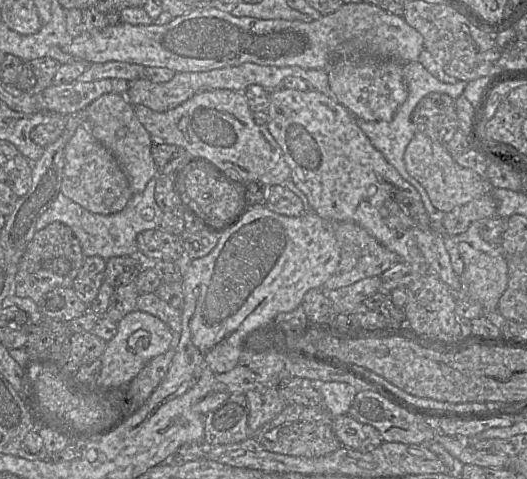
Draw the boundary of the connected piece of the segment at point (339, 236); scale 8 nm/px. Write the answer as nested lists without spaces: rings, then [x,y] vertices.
[[[333,221],[334,235],[340,253],[340,263],[336,272],[324,284],[327,292],[353,285],[363,279],[381,276],[402,258],[378,242],[367,230],[354,222]]]

